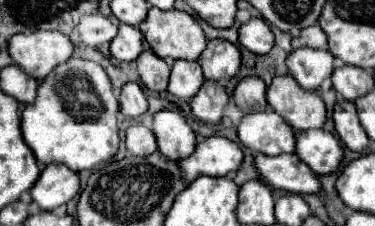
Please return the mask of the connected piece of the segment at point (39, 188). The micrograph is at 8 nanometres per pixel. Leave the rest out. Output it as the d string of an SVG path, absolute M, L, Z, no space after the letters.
M48 164L36 184L30 188L30 196L32 202L40 206L40 210L54 210L74 198L78 188L80 180L76 172L64 164Z

